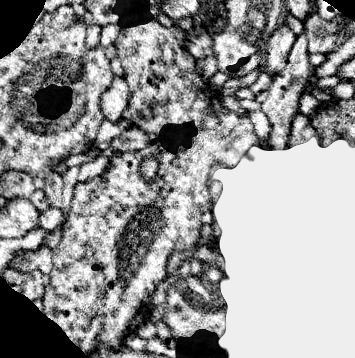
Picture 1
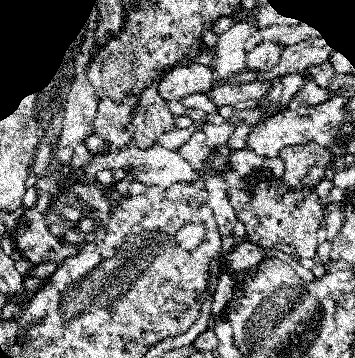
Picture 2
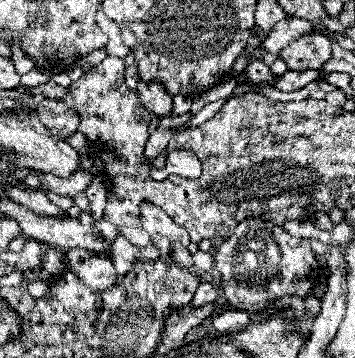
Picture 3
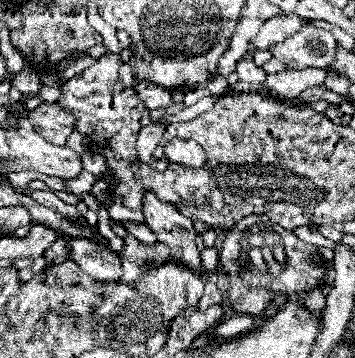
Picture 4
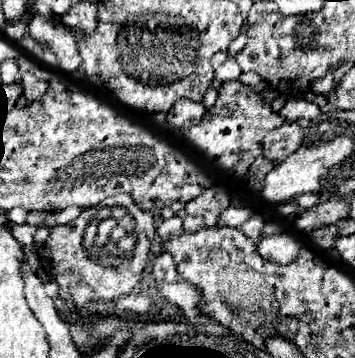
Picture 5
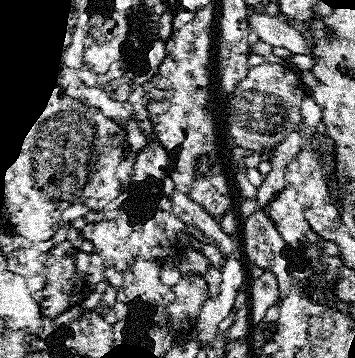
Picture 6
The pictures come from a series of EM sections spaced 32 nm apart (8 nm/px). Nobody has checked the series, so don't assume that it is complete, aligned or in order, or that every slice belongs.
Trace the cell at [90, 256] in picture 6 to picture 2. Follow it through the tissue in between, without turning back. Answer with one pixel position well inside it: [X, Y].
[332, 220]

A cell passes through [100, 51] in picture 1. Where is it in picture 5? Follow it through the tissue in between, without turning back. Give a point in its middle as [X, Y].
[155, 43]

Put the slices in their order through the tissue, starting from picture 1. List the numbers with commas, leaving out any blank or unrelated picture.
1, 5, 3, 4, 2, 6

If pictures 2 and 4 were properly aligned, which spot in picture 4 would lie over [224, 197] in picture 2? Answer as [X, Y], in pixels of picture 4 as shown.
[134, 153]

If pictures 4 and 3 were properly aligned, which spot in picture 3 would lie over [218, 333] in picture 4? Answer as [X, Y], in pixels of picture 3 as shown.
[215, 325]

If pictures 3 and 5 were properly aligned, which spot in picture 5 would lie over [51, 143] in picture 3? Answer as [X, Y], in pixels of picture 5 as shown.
[288, 167]

